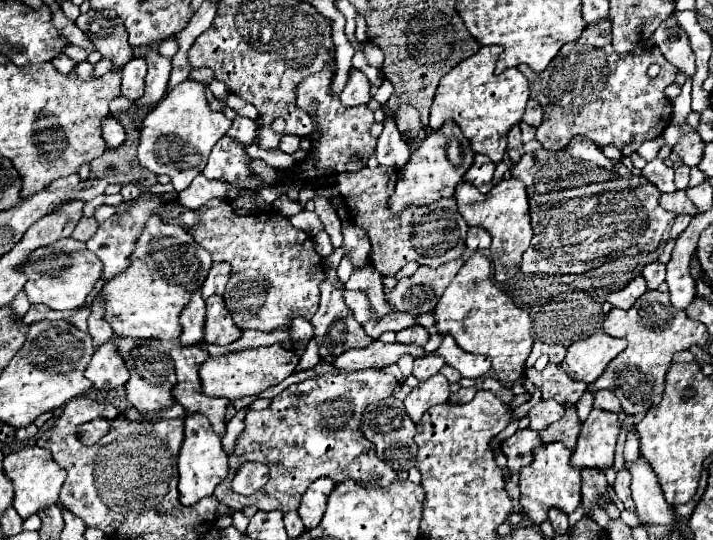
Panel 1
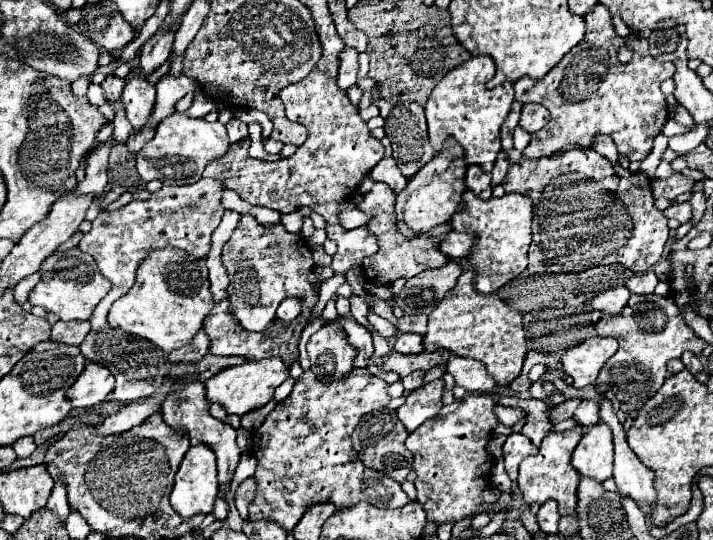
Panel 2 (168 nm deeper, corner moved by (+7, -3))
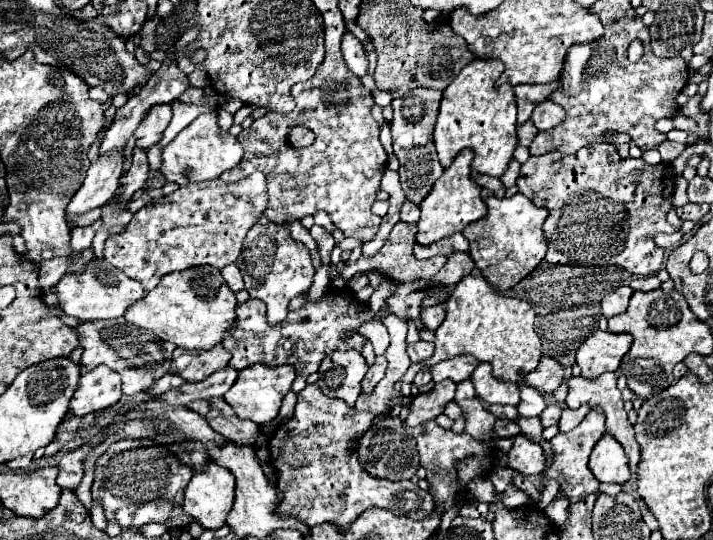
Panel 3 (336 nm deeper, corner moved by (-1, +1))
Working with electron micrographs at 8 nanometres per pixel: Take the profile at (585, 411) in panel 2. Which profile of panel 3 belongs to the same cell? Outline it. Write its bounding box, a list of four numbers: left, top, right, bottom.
[558,406,592,432]

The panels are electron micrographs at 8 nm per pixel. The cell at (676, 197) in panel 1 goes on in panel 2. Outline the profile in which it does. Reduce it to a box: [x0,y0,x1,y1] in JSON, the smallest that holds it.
[664,202,692,224]

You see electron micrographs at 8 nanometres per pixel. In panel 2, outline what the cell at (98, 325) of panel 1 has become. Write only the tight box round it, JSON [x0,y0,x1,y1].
[78,178,224,330]

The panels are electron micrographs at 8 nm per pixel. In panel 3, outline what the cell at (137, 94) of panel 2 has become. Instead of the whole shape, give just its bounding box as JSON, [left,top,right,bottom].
[134,104,172,148]

